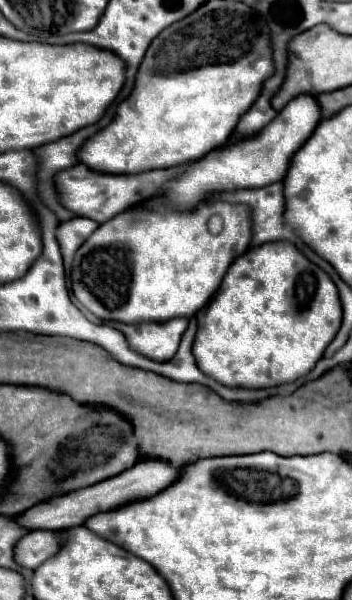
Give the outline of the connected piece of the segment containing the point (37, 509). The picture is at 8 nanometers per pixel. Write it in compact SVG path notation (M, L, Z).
M162 459L138 461L134 467L126 469L126 473L120 473L118 477L110 477L106 481L100 481L98 485L78 489L56 501L38 503L38 505L30 507L20 519L22 519L22 525L28 529L52 529L52 531L56 529L58 531L58 529L78 527L78 525L84 525L84 521L96 513L112 511L126 503L134 503L134 501L142 501L142 499L150 499L150 497L158 495L164 487L170 487L180 477L180 471L182 469L168 465L168 461L162 461Z

